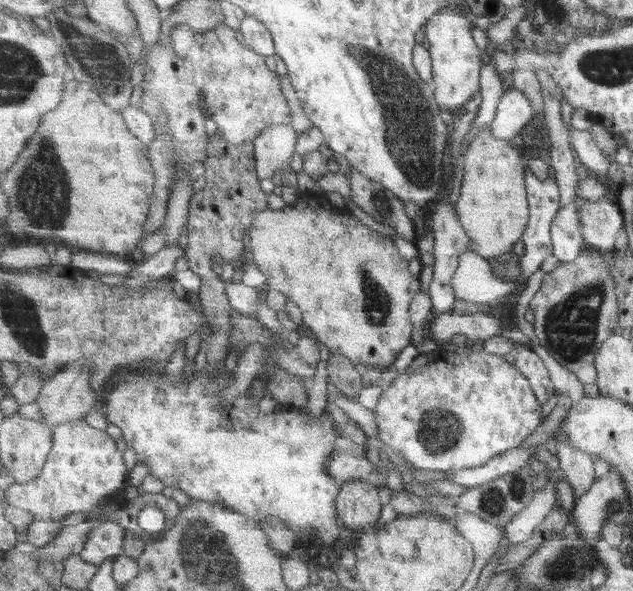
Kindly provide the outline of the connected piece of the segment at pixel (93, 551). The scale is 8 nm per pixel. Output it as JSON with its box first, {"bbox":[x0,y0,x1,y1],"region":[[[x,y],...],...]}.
{"bbox":[84,520,127,567],"region":[[[105,520],[97,524],[84,546],[85,561],[101,567],[107,558],[125,553],[127,529],[116,521]]]}

